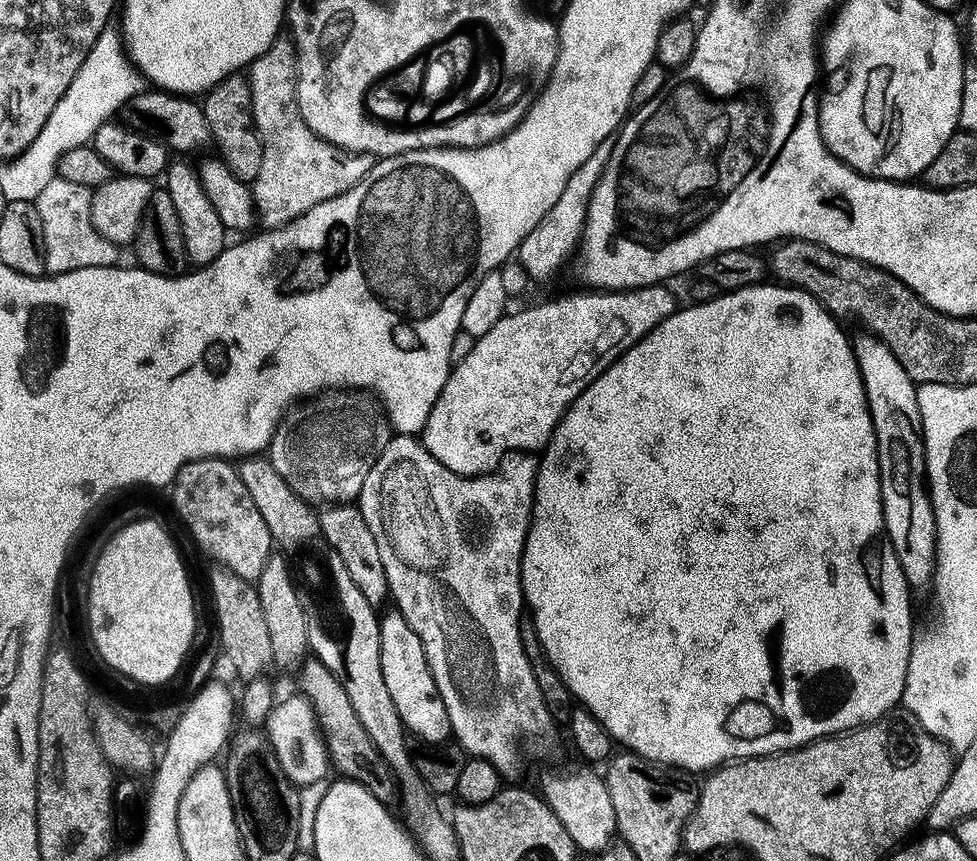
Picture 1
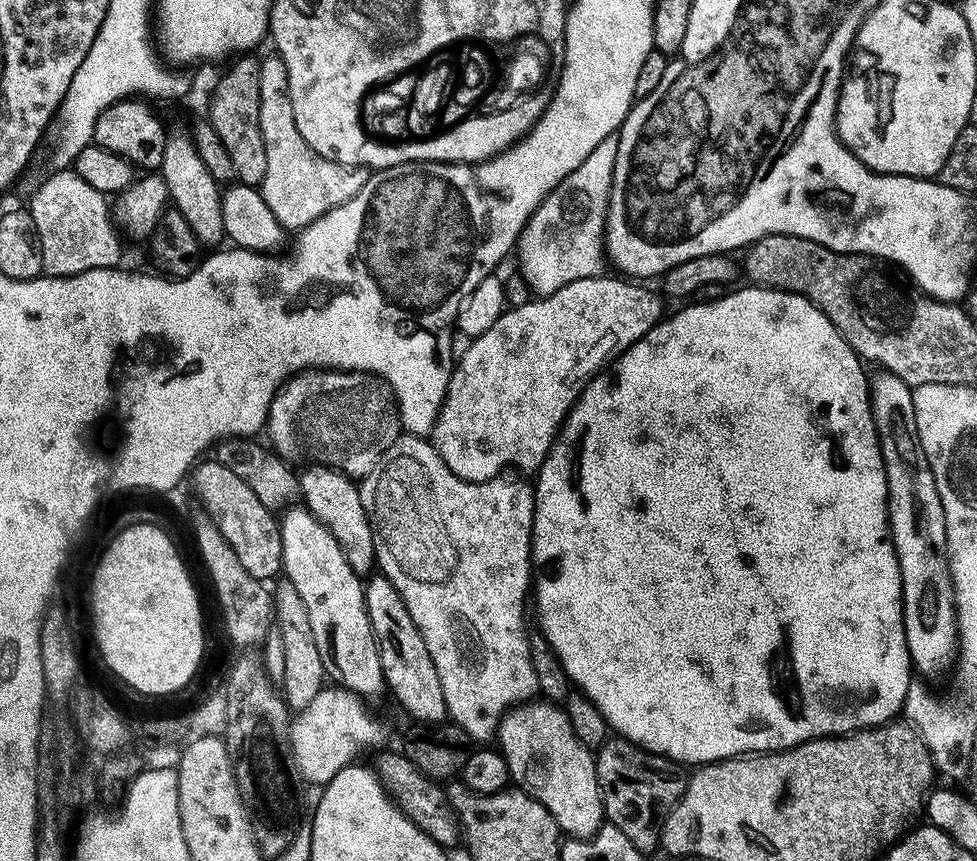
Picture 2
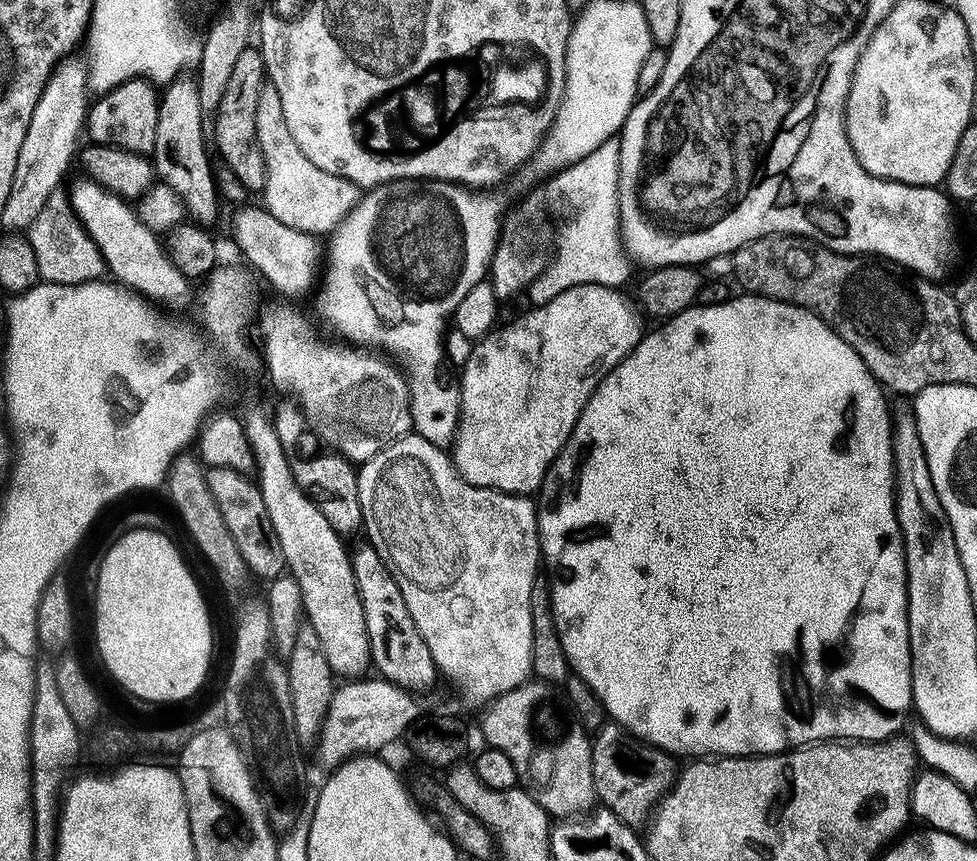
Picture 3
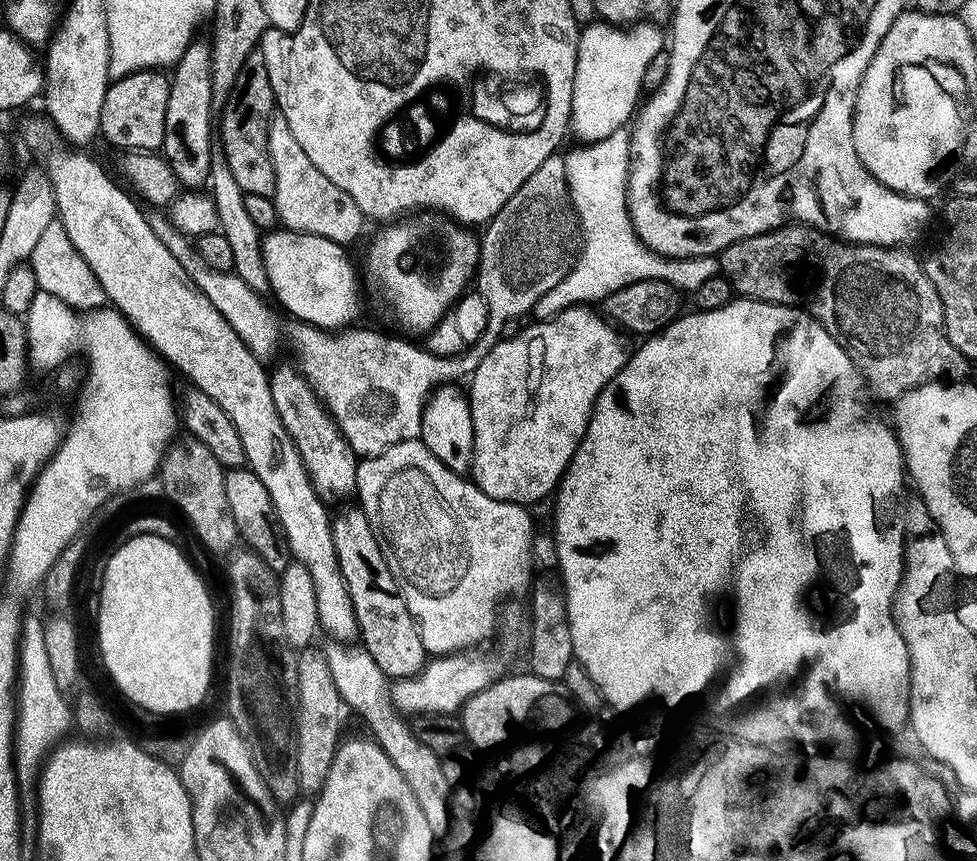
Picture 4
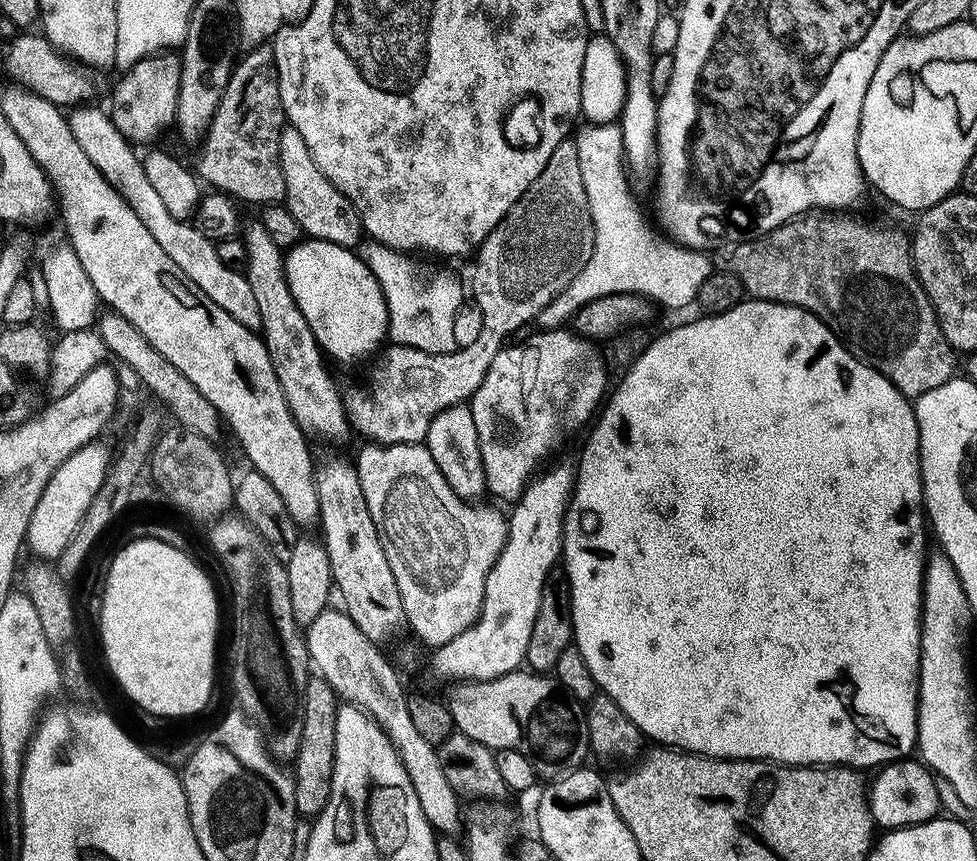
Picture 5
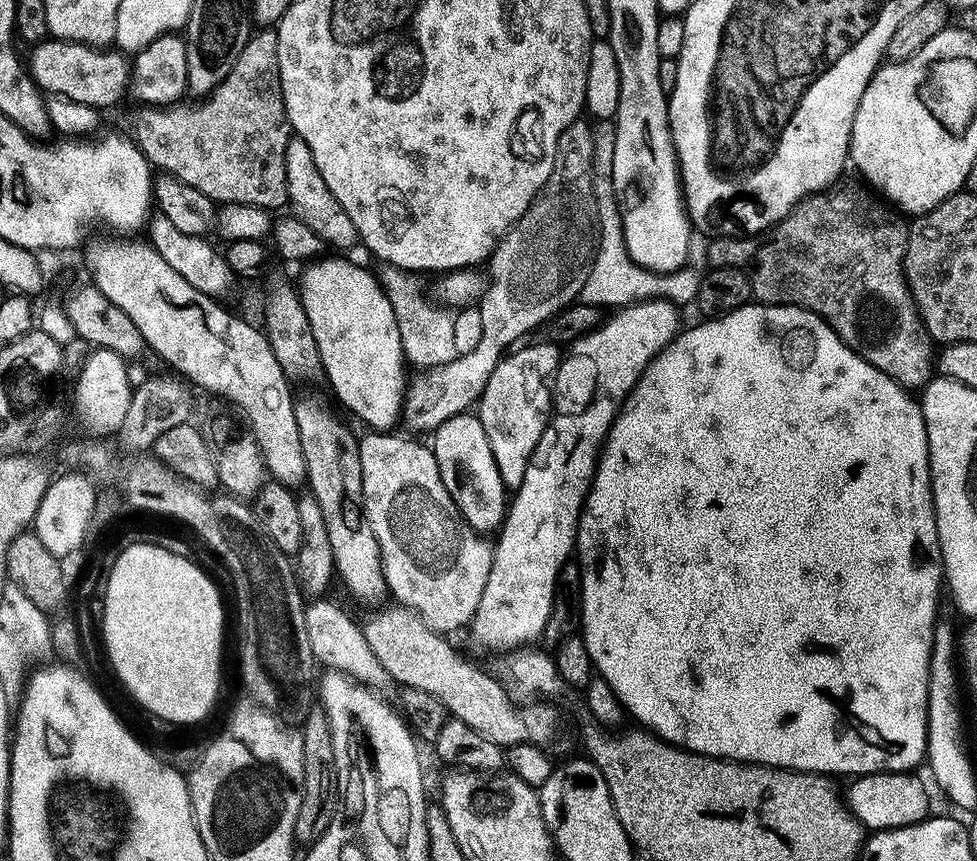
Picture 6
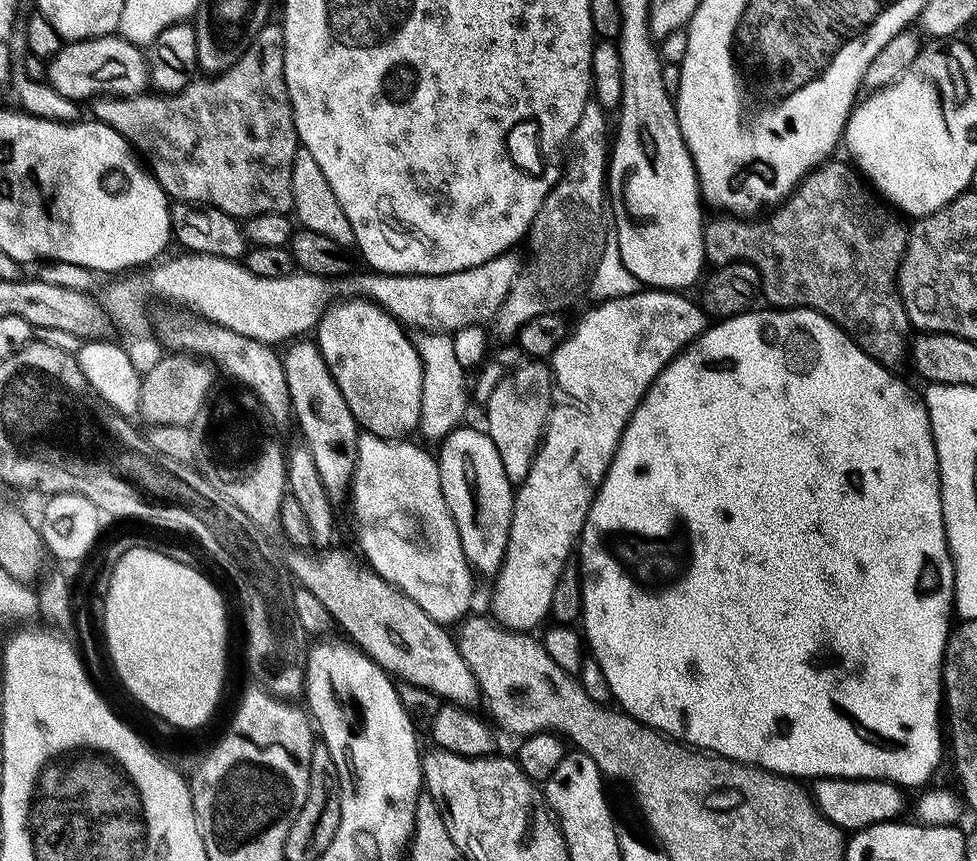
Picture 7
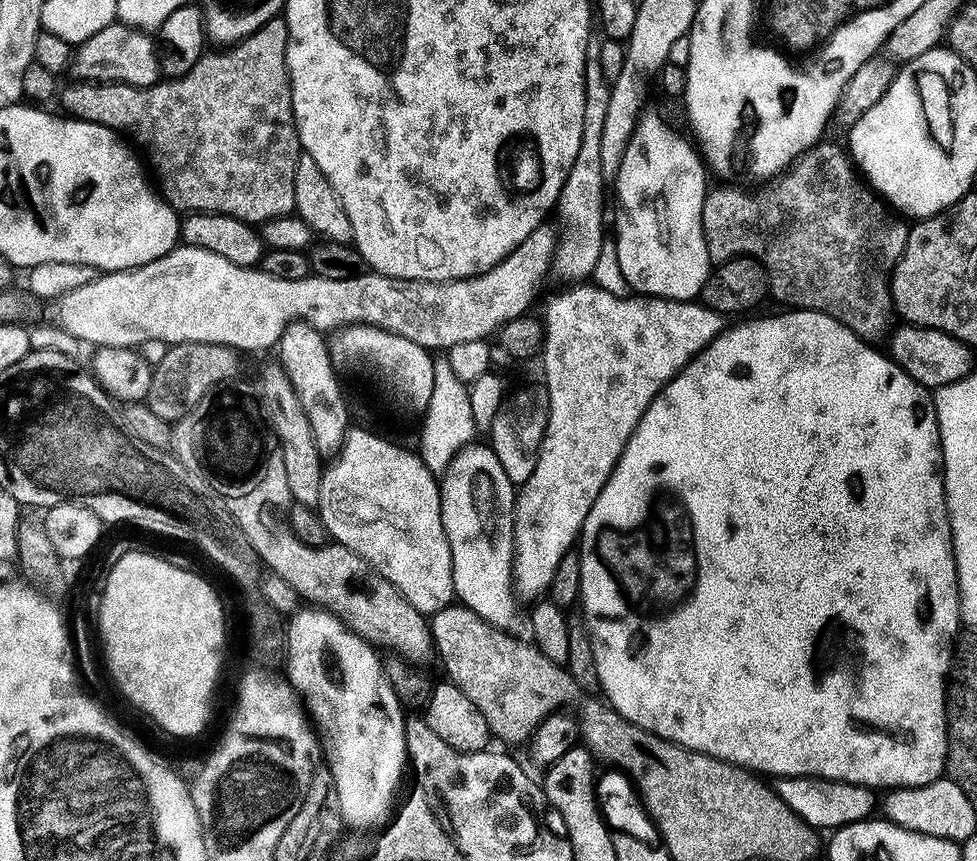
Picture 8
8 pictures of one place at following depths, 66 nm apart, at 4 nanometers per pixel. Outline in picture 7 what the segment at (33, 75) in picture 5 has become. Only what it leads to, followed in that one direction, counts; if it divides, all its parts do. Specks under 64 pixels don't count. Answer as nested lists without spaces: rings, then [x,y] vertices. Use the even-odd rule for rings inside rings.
[[[119,34],[65,43],[47,61],[46,68],[46,83],[66,99],[77,102],[98,96],[139,96],[150,84],[145,53]]]

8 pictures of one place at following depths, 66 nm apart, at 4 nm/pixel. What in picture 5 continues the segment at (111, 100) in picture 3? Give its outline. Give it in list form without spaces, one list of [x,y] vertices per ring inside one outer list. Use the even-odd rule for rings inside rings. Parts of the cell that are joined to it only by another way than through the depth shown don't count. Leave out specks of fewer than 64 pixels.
[[[175,51],[156,52],[134,62],[134,66],[119,73],[120,81],[112,88],[110,115],[116,129],[133,145],[156,140],[176,122],[178,86],[182,82],[182,66]]]

